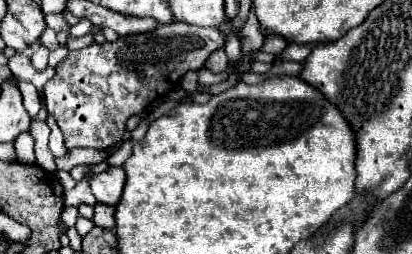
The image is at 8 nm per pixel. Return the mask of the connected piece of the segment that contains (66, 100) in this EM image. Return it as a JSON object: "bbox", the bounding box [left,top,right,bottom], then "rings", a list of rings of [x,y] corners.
{"bbox":[44,22,224,150],"rings":[[[184,22],[158,24],[152,32],[122,36],[116,42],[90,44],[82,50],[68,52],[68,56],[56,66],[56,74],[44,86],[44,100],[48,114],[56,120],[64,134],[64,144],[68,150],[74,148],[98,148],[108,150],[122,140],[126,130],[126,120],[134,114],[142,114],[152,102],[166,98],[174,88],[180,86],[182,76],[188,70],[198,70],[204,66],[206,58],[224,46],[224,36],[218,28],[200,28]]]}

